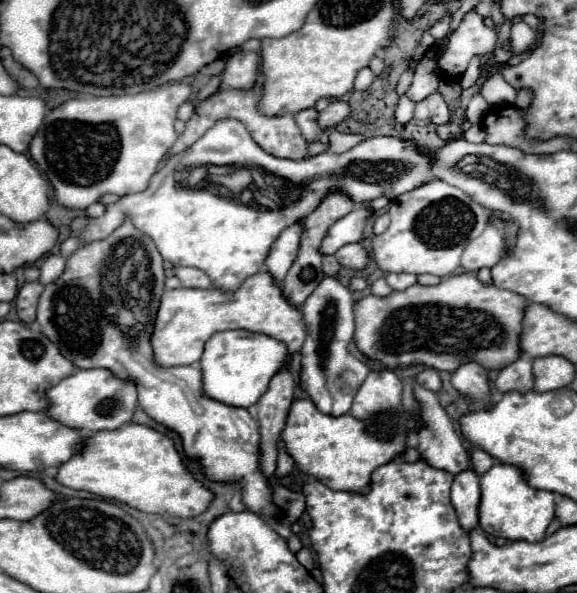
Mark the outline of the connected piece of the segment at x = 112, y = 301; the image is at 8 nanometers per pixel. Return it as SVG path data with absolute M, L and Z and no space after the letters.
M125 221L107 239L85 243L71 257L67 257L67 269L63 277L47 285L37 307L37 323L41 331L61 349L63 357L73 361L81 369L105 367L117 377L131 379L139 391L139 405L157 423L177 431L183 439L183 449L189 457L199 459L205 475L213 481L233 481L239 483L243 491L243 501L249 511L265 513L267 517L279 515L279 509L271 503L271 487L263 473L259 471L259 425L249 415L247 409L231 407L203 393L203 375L199 365L189 367L159 367L153 357L151 333L159 309L161 295L165 291L165 269L163 257L155 249L151 237L135 229L133 223Z

